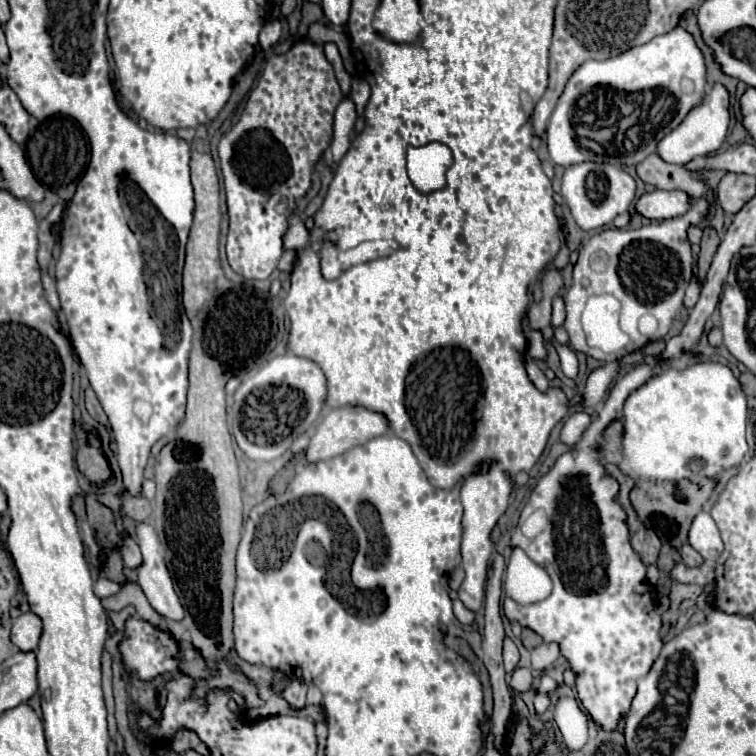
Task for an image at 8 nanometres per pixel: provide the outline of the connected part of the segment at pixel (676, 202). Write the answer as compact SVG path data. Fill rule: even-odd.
M649 190L637 202L637 214L649 220L667 220L687 214L693 198L683 190Z

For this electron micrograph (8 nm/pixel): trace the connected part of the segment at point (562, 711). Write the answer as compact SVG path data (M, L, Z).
M561 698L555 706L555 722L569 750L579 750L587 742L589 714L575 698Z

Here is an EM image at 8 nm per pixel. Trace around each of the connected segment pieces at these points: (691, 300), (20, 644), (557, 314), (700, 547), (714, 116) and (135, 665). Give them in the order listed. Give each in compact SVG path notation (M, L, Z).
M693 278L691 284L689 284L689 288L687 288L687 292L685 292L685 300L683 300L683 306L685 306L687 310L691 310L691 308L697 304L697 300L699 300L699 290L701 290L701 286L699 286L697 280Z
M33 612L21 614L11 628L11 642L21 650L21 652L33 652L37 650L41 636L41 620Z
M557 296L552 302L551 326L557 328L562 326L566 318L565 302L563 297Z
M699 512L689 530L689 544L705 558L717 560L723 552L723 540L719 536L719 528L709 512Z
M713 84L703 102L699 106L695 106L685 120L679 124L679 128L675 128L673 132L669 132L659 144L657 144L657 154L671 164L689 164L693 158L697 156L709 156L713 152L717 152L725 142L727 142L727 132L729 132L729 90L723 84Z
M139 618L127 620L125 634L127 638L119 644L119 650L127 672L137 672L143 680L151 680L163 672L177 674L179 648L171 634L157 630Z

